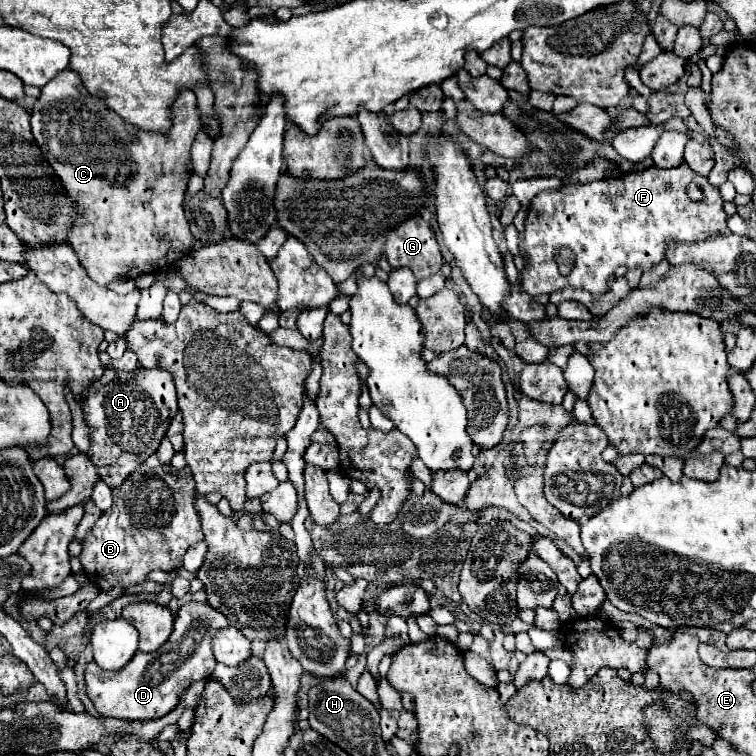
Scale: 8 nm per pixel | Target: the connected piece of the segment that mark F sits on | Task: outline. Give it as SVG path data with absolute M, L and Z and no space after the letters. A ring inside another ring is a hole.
M683 163L683 165L679 165L679 167L673 167L673 169L659 169L659 171L657 171L655 167L649 167L649 169L645 169L645 171L633 171L633 173L625 175L625 177L621 177L621 179L597 179L597 181L583 183L583 185L563 185L563 187L553 189L553 191L541 191L541 193L537 195L537 199L531 201L531 207L529 207L529 213L527 213L527 221L525 221L525 233L523 233L523 247L525 247L523 261L525 261L525 265L523 265L523 271L521 271L521 277L523 277L523 283L521 283L521 285L523 285L523 289L525 289L525 293L529 293L531 297L537 297L537 295L543 295L543 293L551 295L551 293L555 293L555 291L559 291L559 289L565 289L567 285L571 285L571 287L581 287L581 289L585 289L585 291L589 291L589 293L593 293L593 295L599 295L599 293L605 293L605 291L607 291L607 279L613 275L613 271L615 271L619 265L625 265L627 269L639 267L639 269L643 269L643 271L649 271L653 265L657 265L657 263L661 263L661 261L665 259L665 253L667 253L667 249L669 249L669 245L667 245L669 239L673 239L673 241L705 241L705 239L709 239L709 237L713 237L713 235L721 235L725 229L727 229L727 213L723 211L723 199L721 199L717 187L709 185L705 177L697 175L695 171L691 171L687 163ZM689 183L695 183L695 185L701 187L701 191L703 191L703 195L705 195L703 201L691 201L691 199L689 199L689 195L687 195L687 191L685 191ZM557 247L567 247L567 249L571 249L571 251L575 253L575 263L573 263L573 269L571 269L569 275L561 275L561 271L559 271L559 265L557 265L557 259L555 259Z

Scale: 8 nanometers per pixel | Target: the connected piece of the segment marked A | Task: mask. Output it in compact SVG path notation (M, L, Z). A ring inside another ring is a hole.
M161 367L135 371L105 369L103 377L93 381L81 401L85 421L91 427L91 449L87 451L93 463L101 469L101 481L111 489L121 485L129 473L149 455L153 455L165 437L171 419L179 411L175 399L173 375ZM113 451L115 457L113 457Z

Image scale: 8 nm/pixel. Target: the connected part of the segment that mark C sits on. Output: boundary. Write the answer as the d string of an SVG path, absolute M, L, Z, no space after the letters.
M65 69L61 71L61 75L57 75L57 79L53 77L53 83L49 81L43 89L41 89L41 97L37 99L37 103L33 105L33 137L35 141L39 143L43 155L47 157L47 161L53 165L55 173L59 175L59 179L63 181L63 187L67 189L67 193L75 199L75 205L79 207L79 219L77 223L73 225L71 233L69 233L69 243L73 245L73 249L77 251L83 267L87 269L89 277L99 283L99 285L109 285L113 279L117 277L127 277L127 279L135 279L139 275L145 275L145 273L153 273L155 271L155 263L161 263L165 265L167 263L167 255L169 257L183 257L187 255L189 249L197 249L201 247L201 243L197 243L189 231L189 225L185 221L185 215L183 215L183 195L185 195L185 189L187 189L187 183L189 183L189 177L193 175L193 171L189 169L191 167L191 143L197 135L197 131L201 129L201 121L199 121L199 109L197 109L197 99L195 99L195 93L193 91L183 91L183 95L177 97L177 101L173 103L173 111L179 113L179 117L173 117L173 127L169 129L167 135L161 135L161 133L147 133L147 131L141 131L129 123L125 123L115 111L109 111L109 107L105 107L105 103L101 103L101 99L89 95L81 83L81 77L77 73L73 73L71 69Z

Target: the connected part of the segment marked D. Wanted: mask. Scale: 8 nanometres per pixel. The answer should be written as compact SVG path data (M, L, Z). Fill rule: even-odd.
M189 601L179 607L173 633L157 651L137 651L137 655L119 671L105 671L95 661L91 661L85 669L85 685L97 713L133 721L149 721L167 715L179 701L179 695L191 683L213 673L217 661L211 651L211 641L213 635L223 627L229 627L229 621L219 609L211 607L209 603Z

